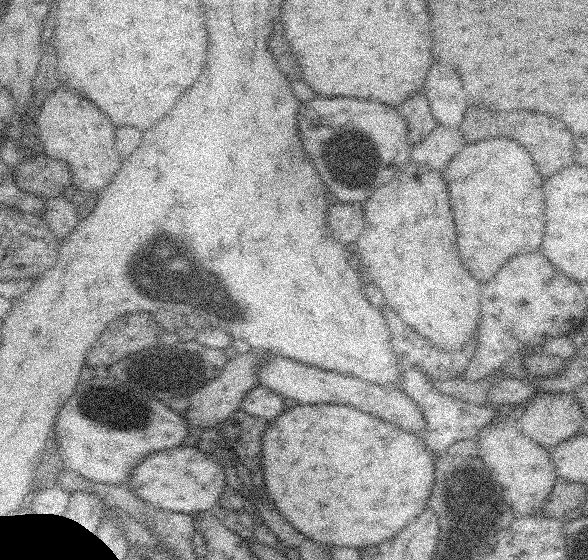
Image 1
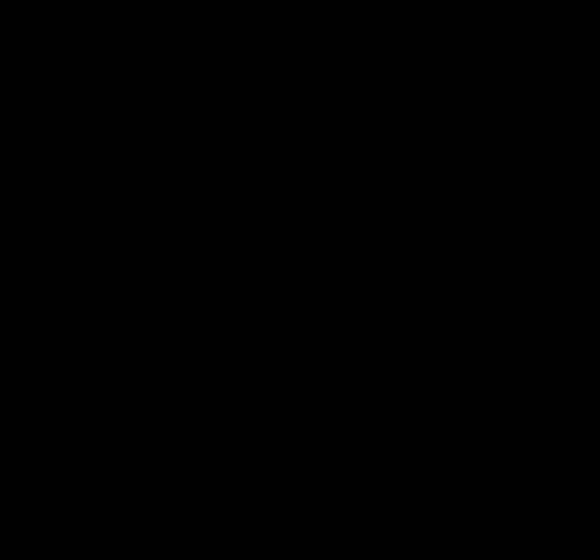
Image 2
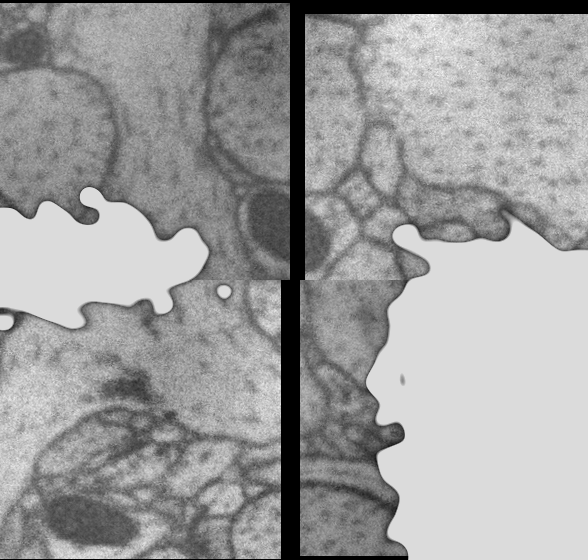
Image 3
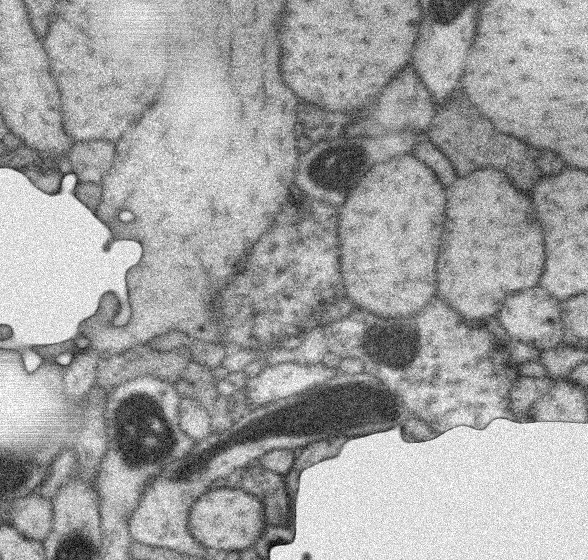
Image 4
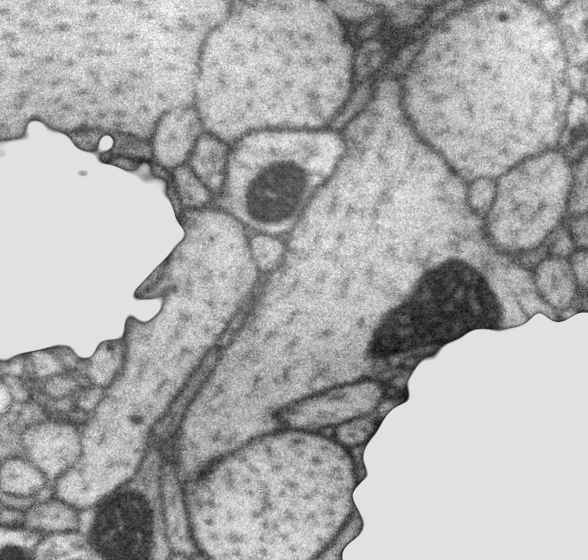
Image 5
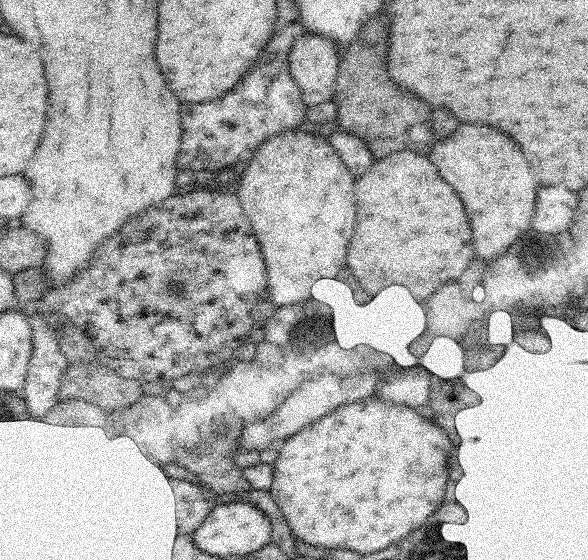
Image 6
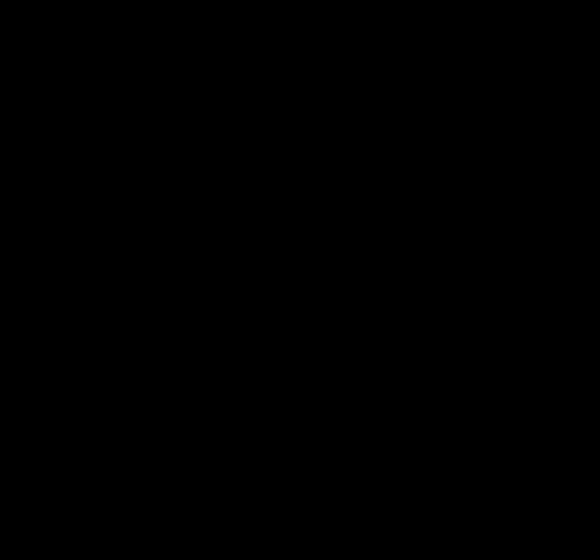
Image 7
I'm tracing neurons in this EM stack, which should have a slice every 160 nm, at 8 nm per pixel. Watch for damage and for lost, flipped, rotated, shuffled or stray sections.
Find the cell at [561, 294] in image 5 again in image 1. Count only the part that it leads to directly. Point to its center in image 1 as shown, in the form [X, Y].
[60, 215]

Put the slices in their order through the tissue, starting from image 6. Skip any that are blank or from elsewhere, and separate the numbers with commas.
6, 4, 3, 1, 5

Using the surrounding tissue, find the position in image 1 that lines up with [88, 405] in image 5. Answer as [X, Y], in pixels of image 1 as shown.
[519, 390]

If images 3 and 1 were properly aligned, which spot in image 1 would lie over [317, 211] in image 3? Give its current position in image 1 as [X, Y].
[374, 111]

